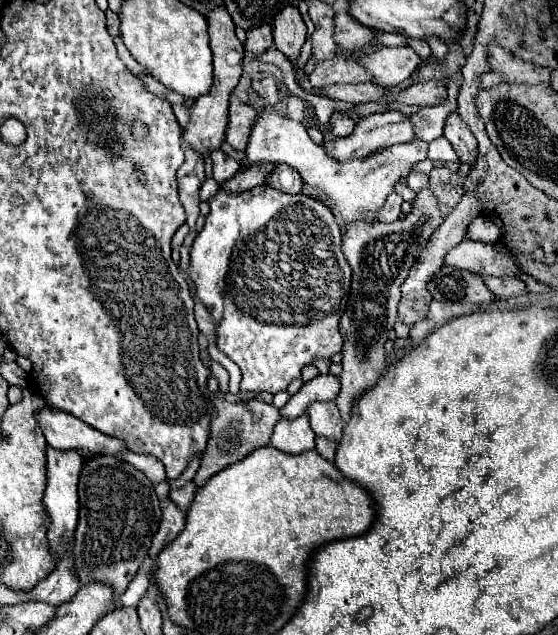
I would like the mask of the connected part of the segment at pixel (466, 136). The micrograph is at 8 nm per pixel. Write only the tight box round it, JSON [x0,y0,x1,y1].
[443,111,477,167]

